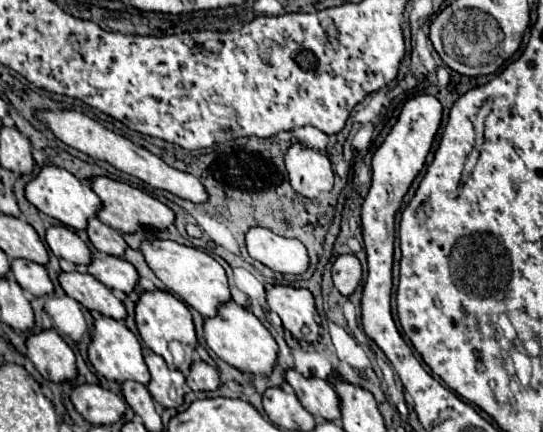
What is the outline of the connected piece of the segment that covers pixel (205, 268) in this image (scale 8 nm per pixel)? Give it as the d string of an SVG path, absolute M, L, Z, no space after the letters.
M163 239L145 241L141 245L141 253L145 255L145 261L153 269L153 273L169 287L169 291L177 295L181 301L185 301L189 307L197 309L205 319L215 317L219 305L231 301L225 269L209 253Z

